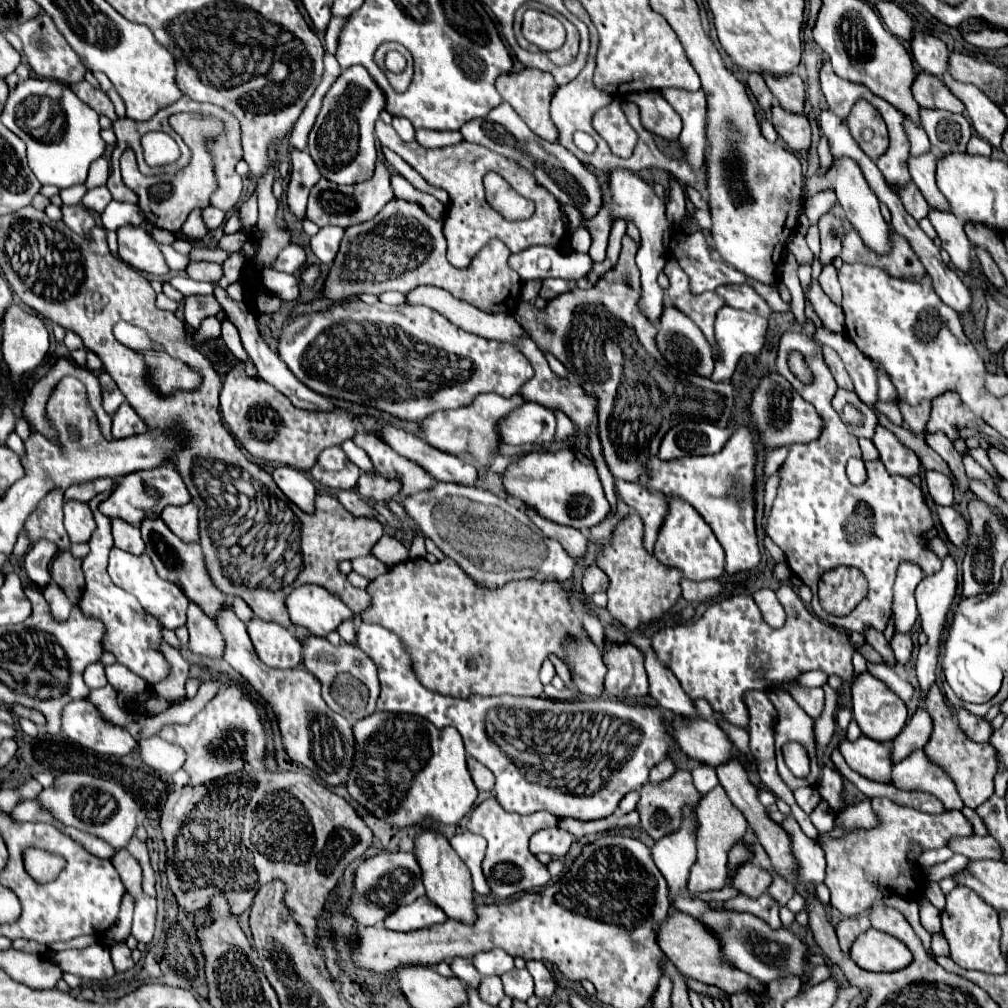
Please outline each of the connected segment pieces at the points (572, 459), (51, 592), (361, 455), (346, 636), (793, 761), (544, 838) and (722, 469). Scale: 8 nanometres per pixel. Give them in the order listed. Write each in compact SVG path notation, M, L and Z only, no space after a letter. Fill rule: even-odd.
M562 449L558 453L530 453L522 457L504 471L502 487L510 497L538 511L544 519L576 527L582 533L588 533L590 527L606 519L610 511L594 463L572 449Z
M50 581L50 583L42 589L42 595L44 595L44 599L48 601L50 613L54 615L54 619L66 621L68 615L70 615L70 611L72 611L72 607L74 607L74 603L70 603L70 599L64 595L64 591L58 587L58 583Z
M346 441L346 443L342 443L342 449L344 449L344 453L348 455L348 459L350 459L352 463L356 463L364 473L374 473L374 465L372 465L370 457L368 457L366 451L360 449L354 441Z
M344 621L344 623L338 627L338 633L340 633L340 637L342 637L346 643L354 643L354 639L356 639L356 629L354 629L354 623L352 623L352 621Z
M786 743L782 753L784 753L784 759L786 759L786 765L790 767L790 771L796 777L806 777L810 773L808 755L806 755L806 751L800 743Z
M560 827L542 829L542 831L532 835L530 851L534 855L544 851L544 853L550 853L550 855L556 855L556 857L564 857L568 853L572 841L574 841L574 835L570 835L568 831L564 831Z
M740 425L734 435L726 441L724 449L716 455L702 457L682 457L672 461L660 461L654 457L648 463L642 483L646 489L662 495L678 495L686 499L712 527L720 545L726 551L726 569L724 577L734 579L746 575L760 563L760 549L756 537L756 499L754 499L754 465L758 453L758 439L752 427Z

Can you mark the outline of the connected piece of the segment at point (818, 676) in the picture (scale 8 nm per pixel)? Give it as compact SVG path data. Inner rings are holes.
M808 671L804 675L800 675L800 685L806 687L822 687L826 683L828 675L824 671Z

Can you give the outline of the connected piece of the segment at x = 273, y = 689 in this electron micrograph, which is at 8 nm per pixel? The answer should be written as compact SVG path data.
M222 609L216 625L226 641L224 659L246 679L246 683L264 699L264 705L274 711L278 729L282 735L282 745L292 761L310 767L328 785L342 785L348 781L350 763L354 759L354 735L352 725L346 717L334 713L320 695L320 681L308 671L296 669L272 669L264 665L246 631L246 625L234 615L232 609Z

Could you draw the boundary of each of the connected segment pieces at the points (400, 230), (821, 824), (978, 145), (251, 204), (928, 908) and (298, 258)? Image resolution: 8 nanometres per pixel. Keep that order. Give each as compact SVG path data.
M392 199L374 219L346 229L340 251L326 279L324 299L318 299L310 305L298 305L292 315L322 311L332 301L348 299L360 293L408 293L418 285L446 289L454 297L486 313L514 313L522 289L522 279L508 267L508 257L508 247L500 239L492 239L486 243L486 247L480 249L480 253L466 269L456 269L446 259L444 219L430 219L430 215L426 215L418 203Z
M822 799L820 803L818 803L818 807L812 811L812 815L810 815L810 819L812 819L812 823L814 823L814 827L820 831L820 835L824 835L824 833L828 833L832 827L834 827L834 811L830 809L830 805Z
M974 135L966 147L966 153L968 155L990 155L992 153L992 147L978 135Z
M256 193L254 195L250 195L248 199L246 199L246 203L242 203L240 205L240 215L242 215L242 219L244 219L244 227L246 225L254 225L256 223L256 219L258 219L258 205L256 205Z
M923 899L918 903L920 922L930 935L942 933L940 911L936 909L927 899Z
M292 243L280 251L280 255L274 259L274 267L270 267L270 269L276 269L282 273L296 273L298 269L304 267L304 263L306 263L304 249Z

